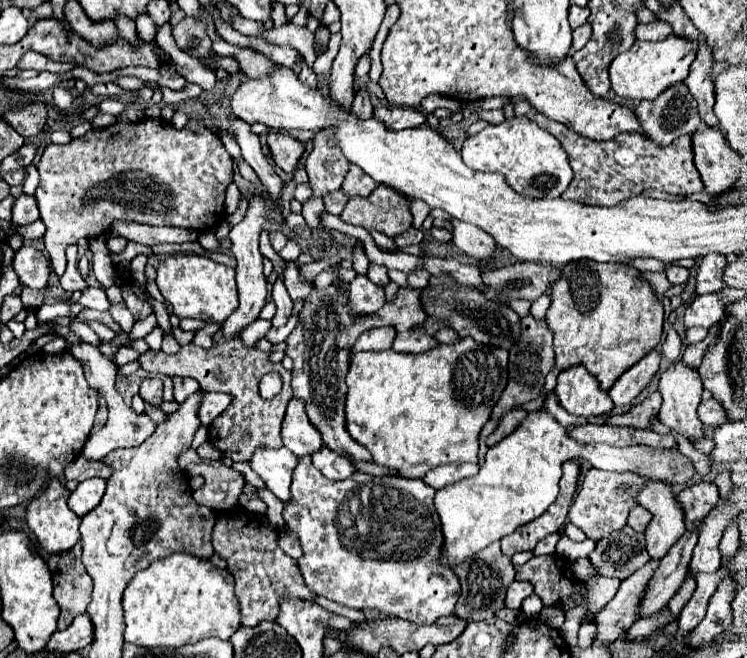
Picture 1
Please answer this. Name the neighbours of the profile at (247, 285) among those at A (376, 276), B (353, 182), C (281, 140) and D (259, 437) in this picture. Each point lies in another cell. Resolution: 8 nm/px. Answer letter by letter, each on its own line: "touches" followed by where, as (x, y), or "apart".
A: apart
B: apart
C: apart
D: touches (231, 338)

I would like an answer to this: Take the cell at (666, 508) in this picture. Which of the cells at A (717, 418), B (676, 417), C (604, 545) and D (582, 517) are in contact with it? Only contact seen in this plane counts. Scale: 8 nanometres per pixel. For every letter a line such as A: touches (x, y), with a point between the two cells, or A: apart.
A: apart
B: apart
C: touches (646, 546)
D: touches (640, 491)

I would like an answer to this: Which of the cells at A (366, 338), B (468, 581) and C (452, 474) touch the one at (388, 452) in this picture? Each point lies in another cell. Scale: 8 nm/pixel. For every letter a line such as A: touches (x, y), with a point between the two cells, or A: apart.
A: touches (371, 350)
B: apart
C: touches (449, 464)

